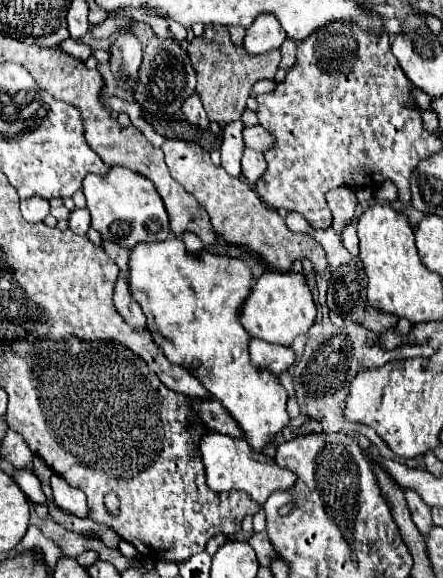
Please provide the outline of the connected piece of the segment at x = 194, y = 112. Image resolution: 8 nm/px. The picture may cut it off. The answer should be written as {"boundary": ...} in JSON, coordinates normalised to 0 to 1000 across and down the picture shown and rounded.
{"boundary":[[[436,161],[422,178],[413,178],[413,199],[422,206],[422,213],[431,213],[436,220],[445,220],[449,227],[467,227],[472,223],[472,209],[467,209],[467,199],[463,199],[463,189],[449,175],[449,168]]]}

